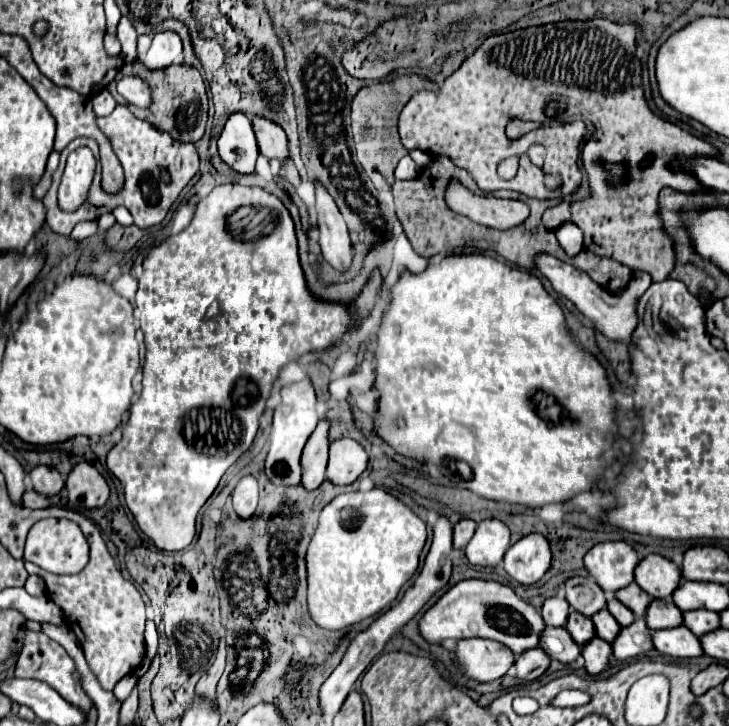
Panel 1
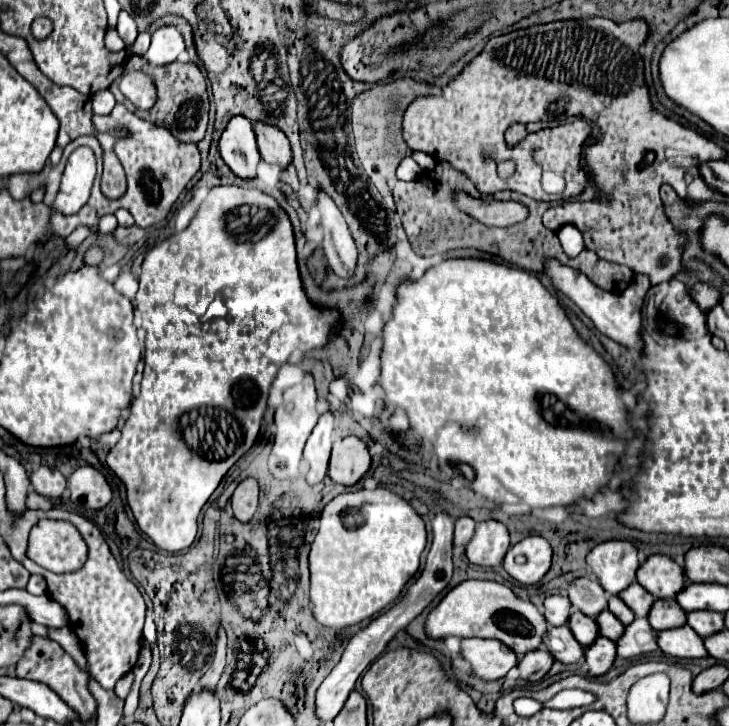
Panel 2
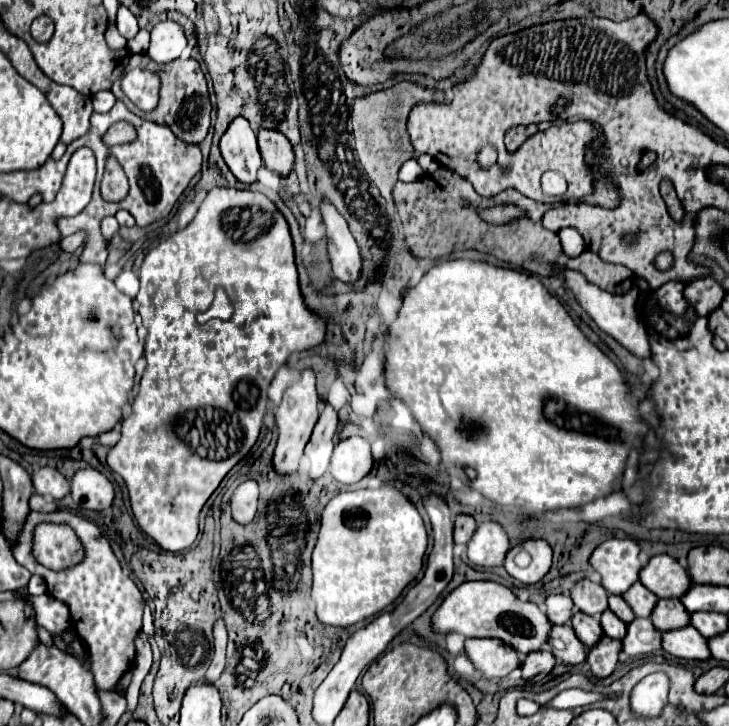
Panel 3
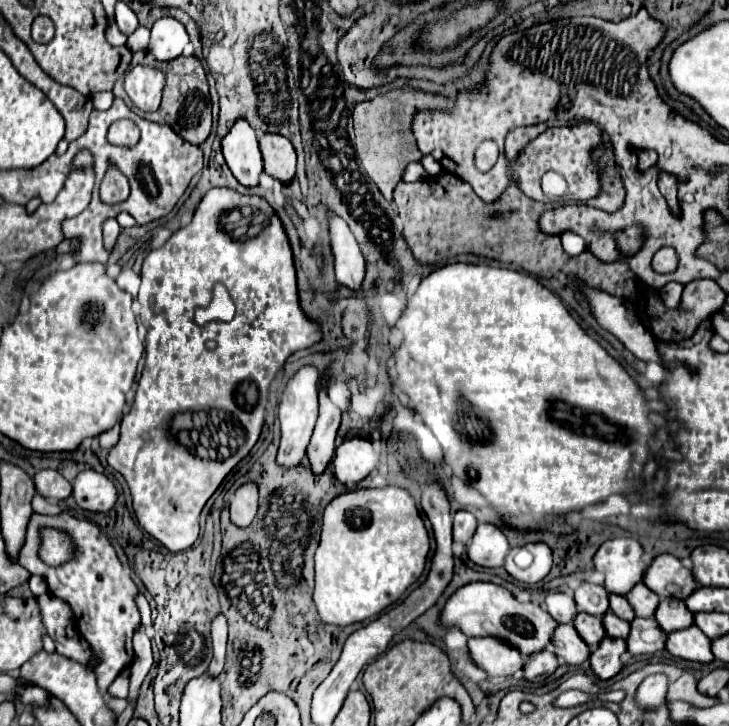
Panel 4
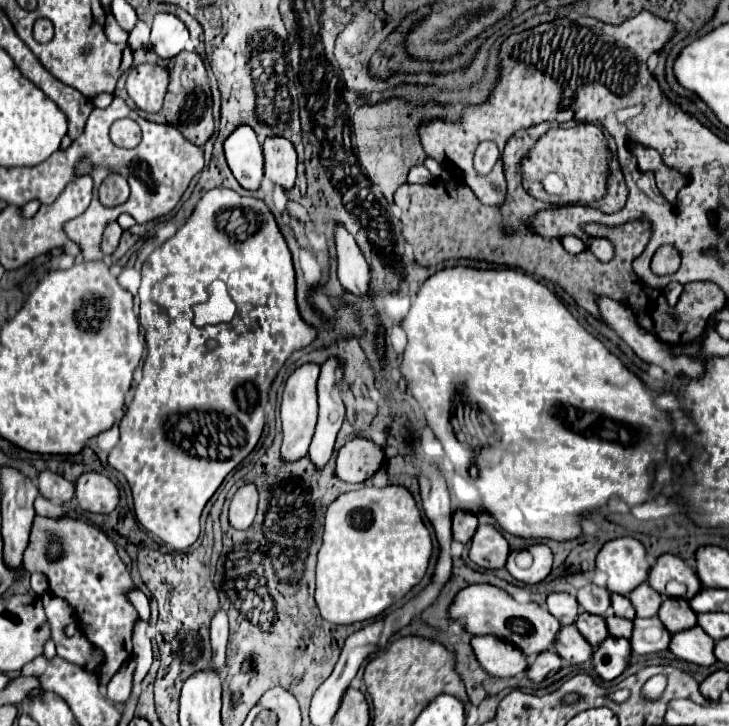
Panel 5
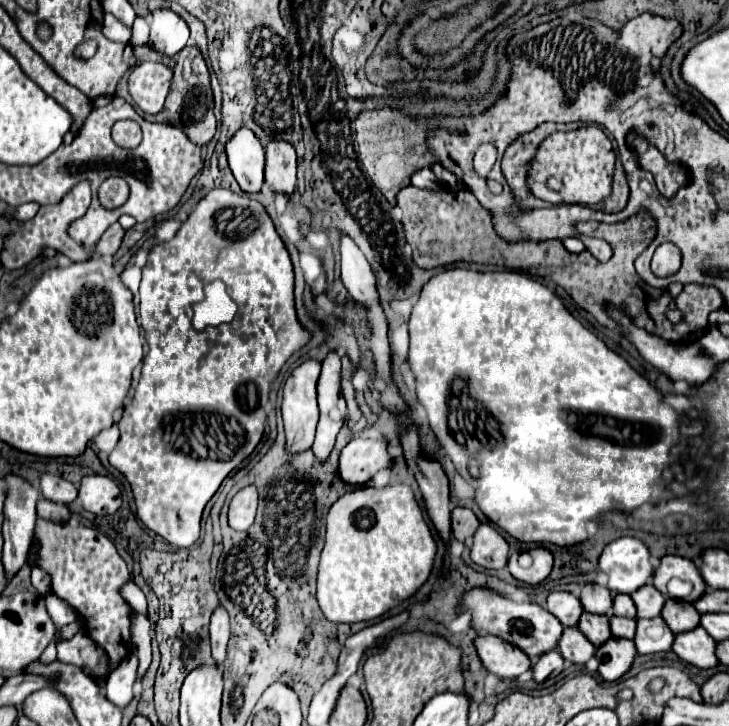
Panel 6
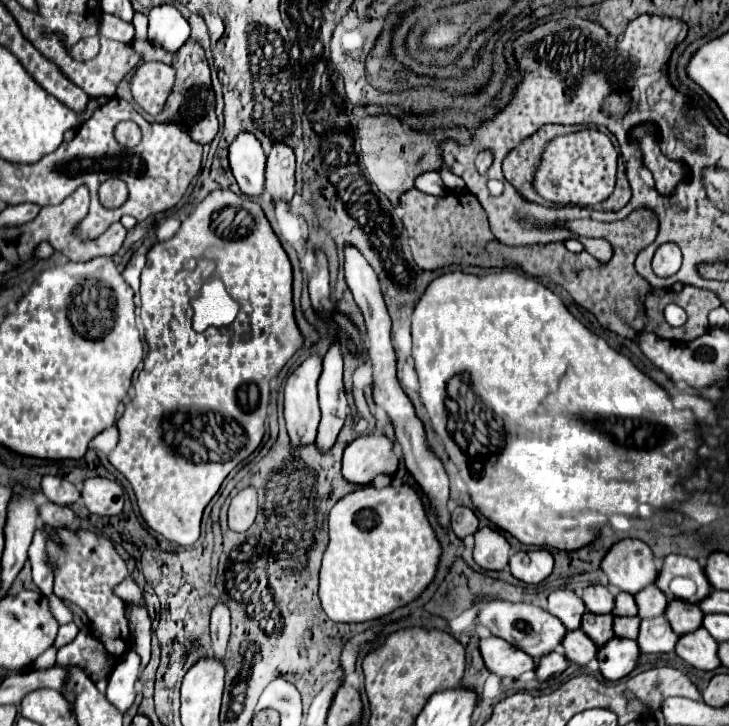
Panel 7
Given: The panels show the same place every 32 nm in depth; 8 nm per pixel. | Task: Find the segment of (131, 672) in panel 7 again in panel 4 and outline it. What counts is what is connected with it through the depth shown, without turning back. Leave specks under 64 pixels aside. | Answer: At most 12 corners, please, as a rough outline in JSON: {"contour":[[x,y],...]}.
{"contour":[[130,668],[110,684],[108,694],[112,698],[128,698]]}

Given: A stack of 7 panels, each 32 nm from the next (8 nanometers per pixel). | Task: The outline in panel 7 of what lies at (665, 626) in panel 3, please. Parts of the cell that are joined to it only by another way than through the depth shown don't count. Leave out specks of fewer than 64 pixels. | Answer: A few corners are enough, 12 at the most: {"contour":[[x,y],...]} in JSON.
{"contour":[[670,600],[666,618],[678,636],[702,626],[698,604]]}

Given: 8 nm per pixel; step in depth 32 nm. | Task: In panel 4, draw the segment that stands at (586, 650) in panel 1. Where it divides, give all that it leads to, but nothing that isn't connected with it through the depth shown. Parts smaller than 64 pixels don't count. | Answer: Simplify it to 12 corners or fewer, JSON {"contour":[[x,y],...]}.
{"contour":[[606,636],[590,654],[602,680],[622,670],[626,640]]}

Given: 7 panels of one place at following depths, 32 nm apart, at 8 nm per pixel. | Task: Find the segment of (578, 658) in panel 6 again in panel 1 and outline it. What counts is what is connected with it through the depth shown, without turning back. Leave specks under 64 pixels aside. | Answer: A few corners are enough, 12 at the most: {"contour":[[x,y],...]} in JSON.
{"contour":[[548,626],[542,648],[550,658],[570,664],[582,654],[570,632]]}

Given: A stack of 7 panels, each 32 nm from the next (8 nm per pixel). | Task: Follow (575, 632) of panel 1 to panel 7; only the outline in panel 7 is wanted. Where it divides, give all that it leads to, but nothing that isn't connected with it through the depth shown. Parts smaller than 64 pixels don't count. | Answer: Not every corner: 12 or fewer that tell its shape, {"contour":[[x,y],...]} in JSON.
{"contour":[[590,614],[582,618],[582,630],[604,646],[614,638],[614,614]]}

